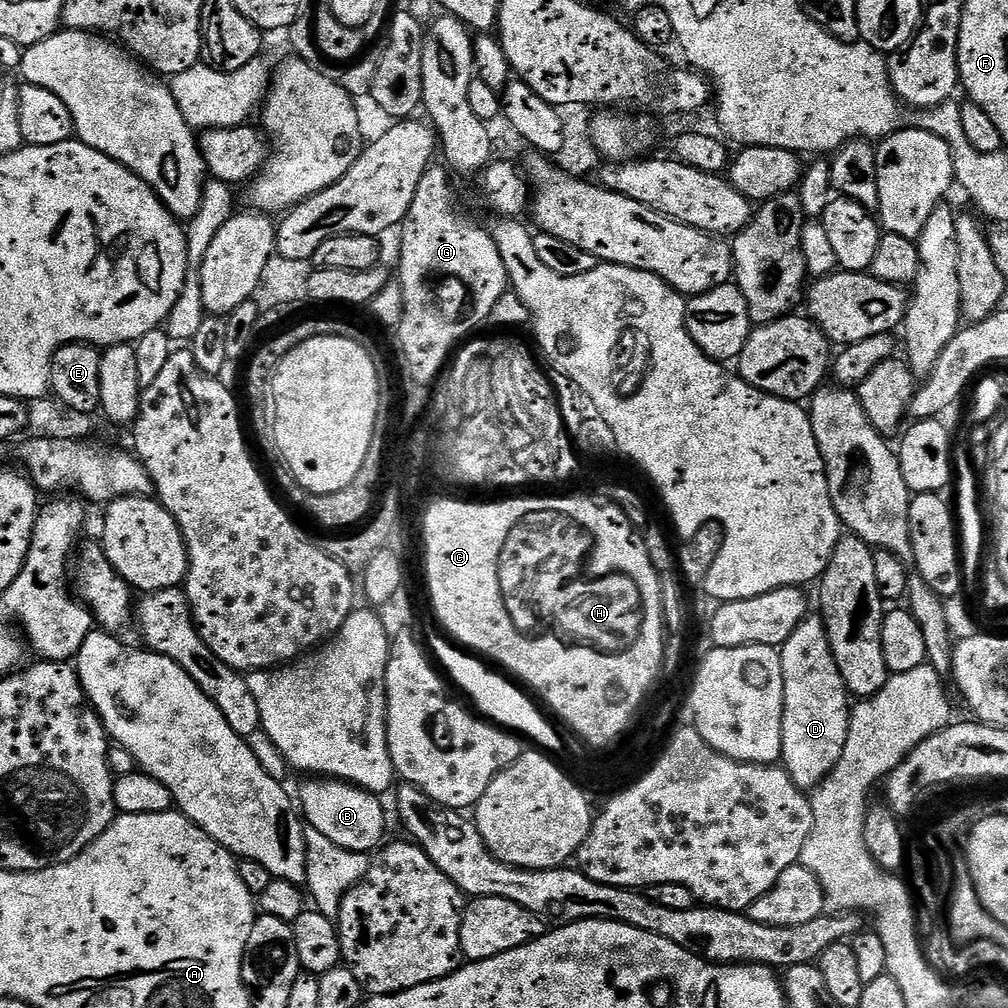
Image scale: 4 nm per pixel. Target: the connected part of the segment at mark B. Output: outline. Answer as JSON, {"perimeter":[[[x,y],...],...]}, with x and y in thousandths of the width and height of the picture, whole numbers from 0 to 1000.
{"perimeter":[[[308,772],[296,790],[296,800],[307,819],[318,824],[327,835],[348,845],[372,844],[382,832],[383,806],[378,791],[361,782],[328,772]]]}

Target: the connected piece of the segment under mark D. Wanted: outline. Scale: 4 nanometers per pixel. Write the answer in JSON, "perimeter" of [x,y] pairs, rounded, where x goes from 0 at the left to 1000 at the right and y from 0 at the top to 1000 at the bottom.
{"perimeter":[[[803,609],[773,644],[778,674],[776,758],[794,782],[809,784],[835,752],[841,727],[843,688],[827,657],[816,614]]]}

